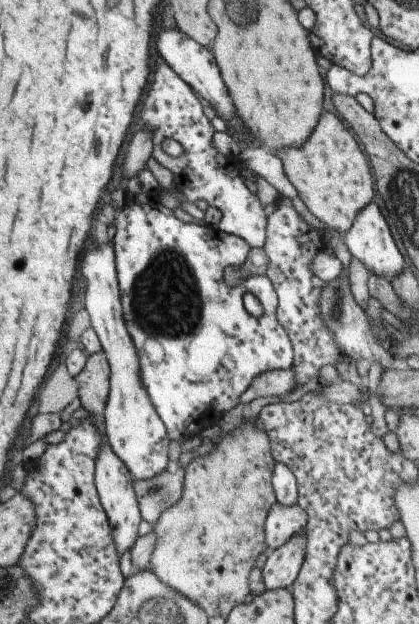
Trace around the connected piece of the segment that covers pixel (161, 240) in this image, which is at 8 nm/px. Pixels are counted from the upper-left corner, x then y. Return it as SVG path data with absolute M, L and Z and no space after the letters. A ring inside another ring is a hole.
M137 192L136 194L127 195L127 203L123 209L120 209L116 215L114 254L116 259L116 272L118 277L118 286L120 287L120 298L122 301L122 310L127 324L127 329L131 334L134 346L137 348L140 357L142 382L146 385L146 390L150 395L151 401L167 428L170 441L173 439L184 441L194 435L200 435L201 432L217 424L224 413L233 409L240 403L241 396L250 386L250 383L259 374L271 370L291 370L294 366L294 347L285 331L285 328L278 322L276 309L278 306L278 295L274 290L273 282L265 276L254 276L247 279L236 287L228 287L223 280L223 271L229 265L241 266L247 259L251 246L245 242L242 237L225 233L221 226L200 225L197 223L185 223L179 220L170 210L159 200L158 193ZM246 293L252 293L258 298L265 309L265 314L260 318L251 316L243 307L243 296Z

